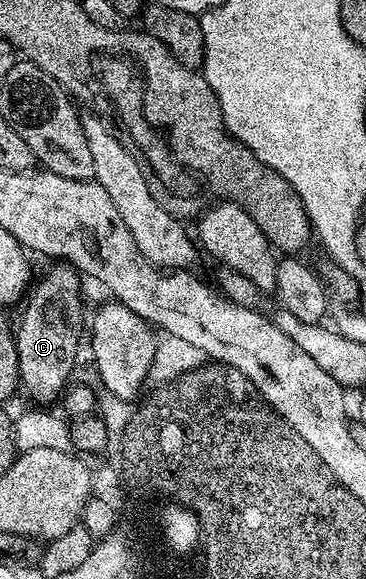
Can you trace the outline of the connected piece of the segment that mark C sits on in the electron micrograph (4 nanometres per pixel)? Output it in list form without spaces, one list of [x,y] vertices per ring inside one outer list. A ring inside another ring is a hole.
[[[58,261],[53,266],[39,283],[37,280],[33,284],[25,300],[22,324],[16,327],[18,378],[24,391],[26,387],[38,405],[50,405],[46,403],[52,402],[58,394],[59,398],[71,382],[74,358],[78,355],[78,330],[82,327],[83,276],[72,263]]]

